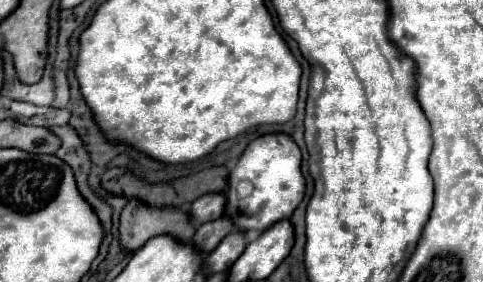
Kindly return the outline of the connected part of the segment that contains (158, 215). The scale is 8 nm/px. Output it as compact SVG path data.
M129 199L119 219L119 245L133 253L157 235L171 235L179 243L189 243L193 231L195 227L185 219L183 209L147 207L141 201Z

